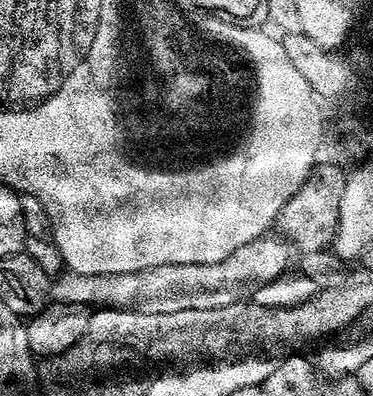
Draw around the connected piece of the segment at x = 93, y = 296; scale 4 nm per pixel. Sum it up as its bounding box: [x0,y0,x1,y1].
[51,234,293,314]

